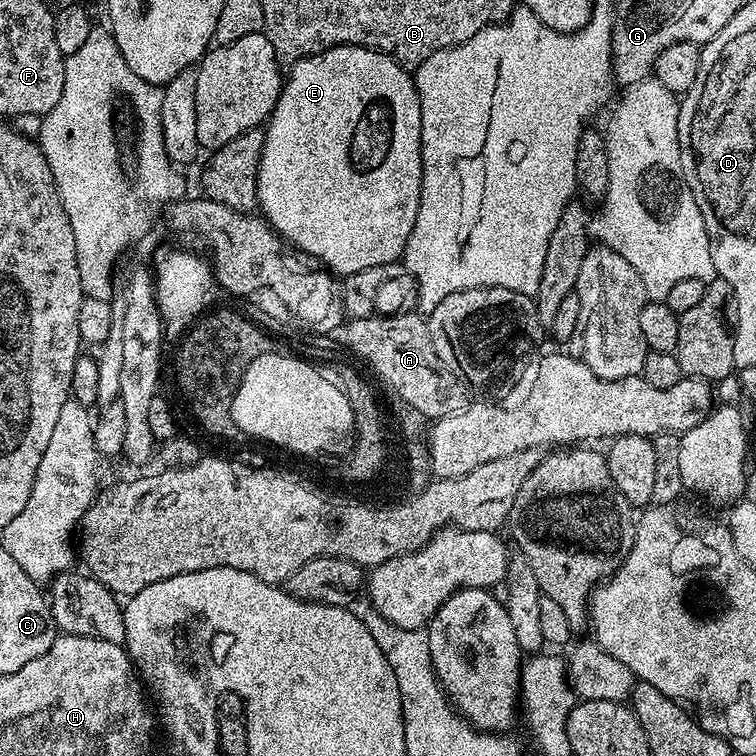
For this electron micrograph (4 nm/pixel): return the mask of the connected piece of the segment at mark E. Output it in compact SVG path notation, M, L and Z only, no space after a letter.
M343 44L328 48L324 52L295 61L289 68L292 69L289 72L287 69L286 79L280 89L280 97L264 128L264 145L260 151L258 198L256 199L259 211L268 221L268 225L291 247L341 277L367 268L381 268L384 264L397 263L404 255L410 230L414 230L414 218L418 218L422 194L422 150L420 149L422 118L415 79L409 73L407 76L404 73L407 72L405 65L397 64L392 57L357 44Z

